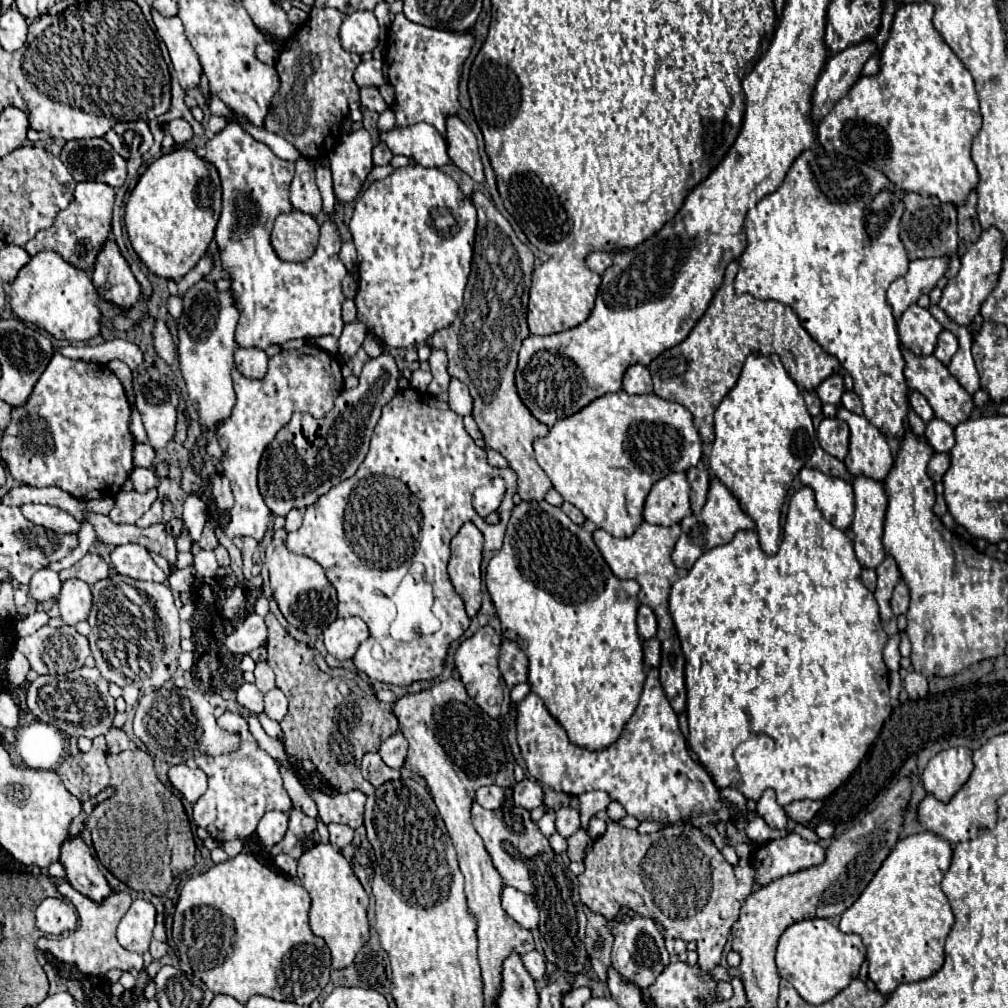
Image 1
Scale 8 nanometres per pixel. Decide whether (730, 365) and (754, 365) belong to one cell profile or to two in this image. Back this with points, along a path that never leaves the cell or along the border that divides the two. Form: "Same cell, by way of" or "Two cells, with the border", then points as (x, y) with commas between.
Two cells, with the border (714, 417), (720, 401), (736, 385), (746, 357), (755, 352), (762, 355), (778, 355), (784, 367), (788, 370), (790, 377), (792, 377), (802, 391)

